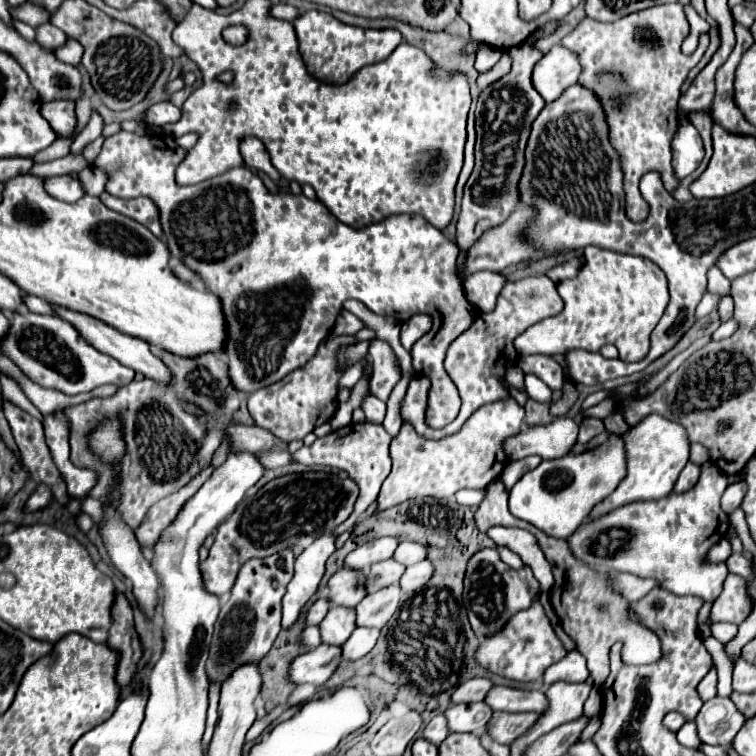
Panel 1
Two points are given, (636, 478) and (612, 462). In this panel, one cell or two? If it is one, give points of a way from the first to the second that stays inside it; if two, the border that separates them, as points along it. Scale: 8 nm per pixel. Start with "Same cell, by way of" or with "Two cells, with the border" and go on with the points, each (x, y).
Two cells, with the border (589, 519), (591, 511), (602, 500), (610, 496), (626, 477), (627, 458), (623, 435)

